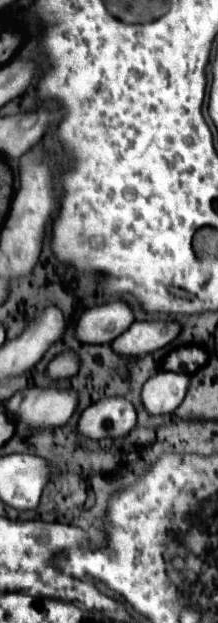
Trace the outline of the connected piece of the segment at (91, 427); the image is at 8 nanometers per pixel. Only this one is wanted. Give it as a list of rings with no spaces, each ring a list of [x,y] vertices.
[[[107,398],[83,410],[77,422],[77,434],[87,440],[123,438],[137,422],[135,408],[125,398]]]

